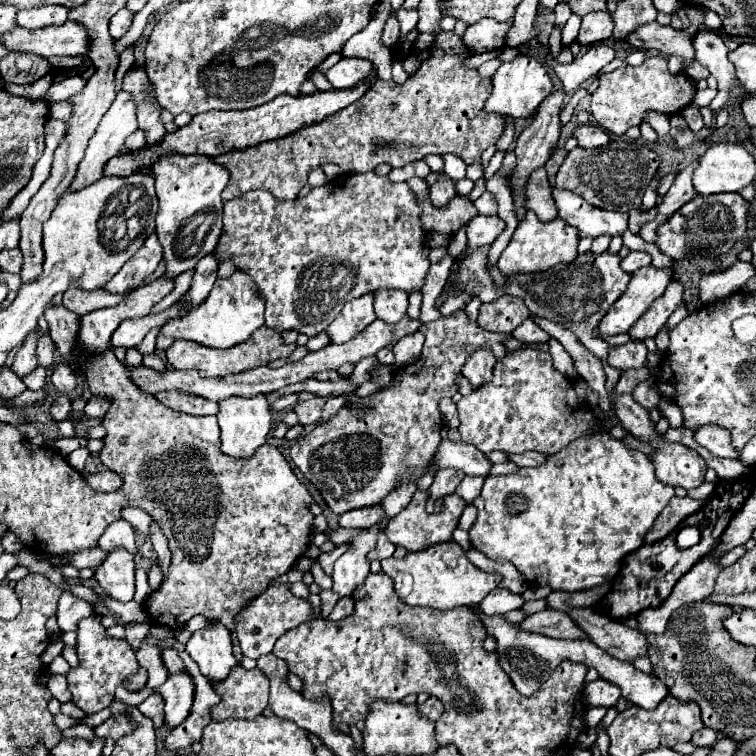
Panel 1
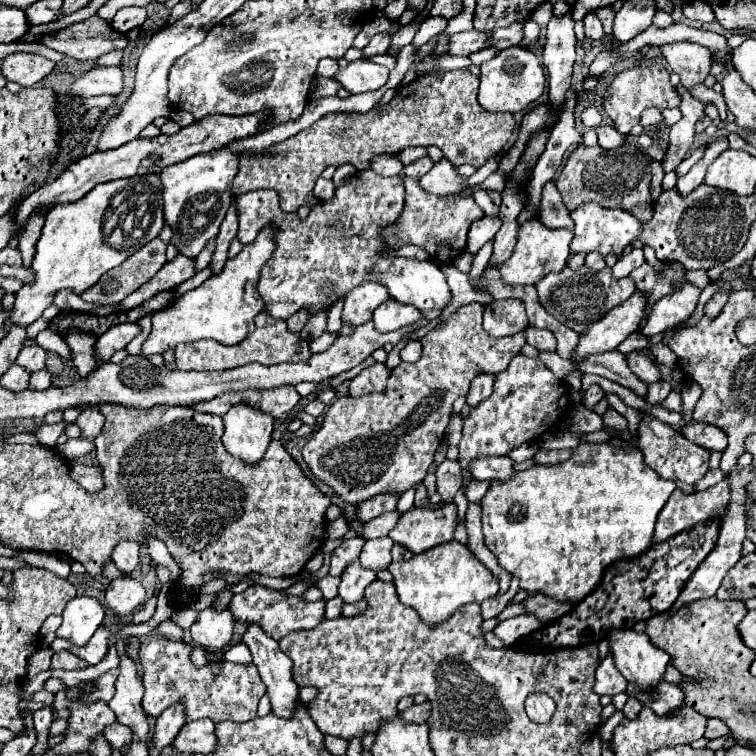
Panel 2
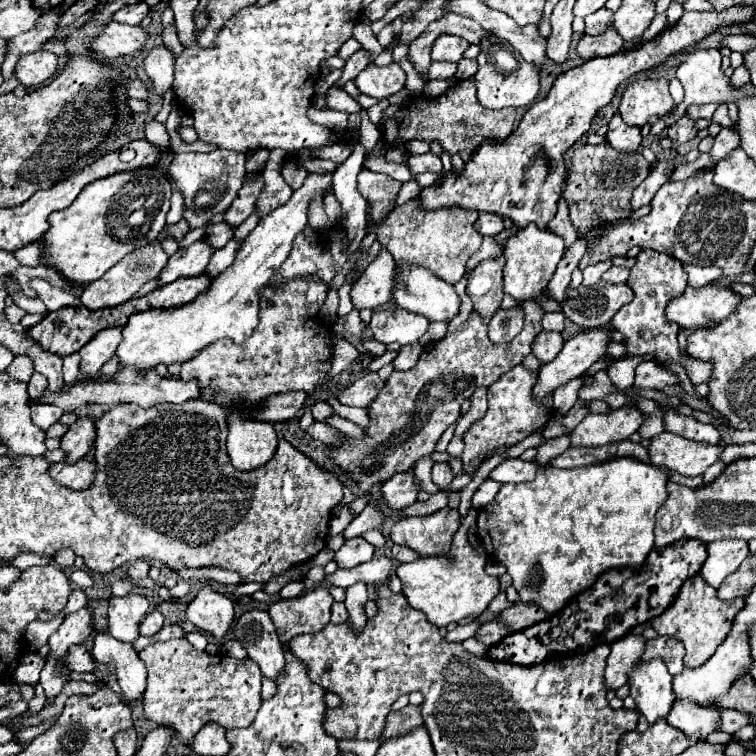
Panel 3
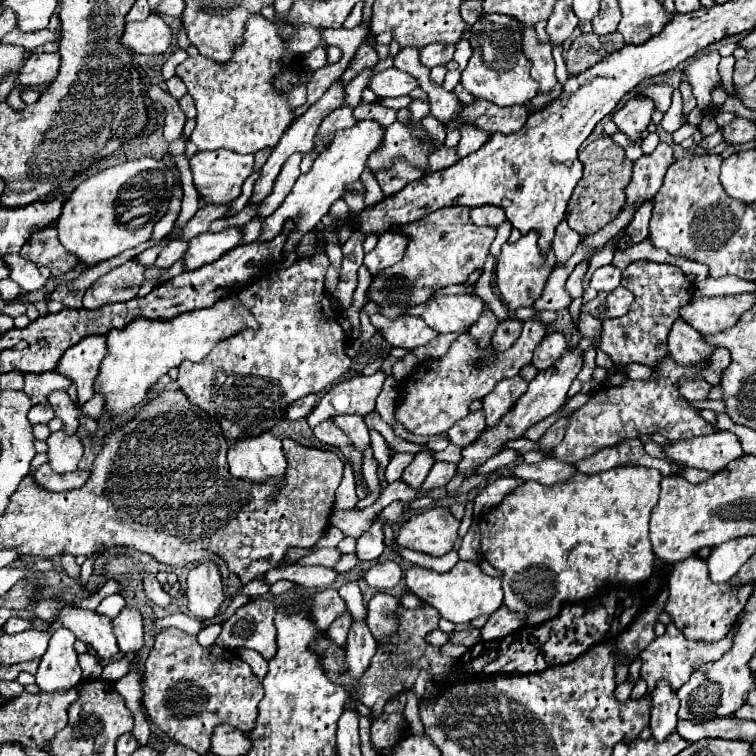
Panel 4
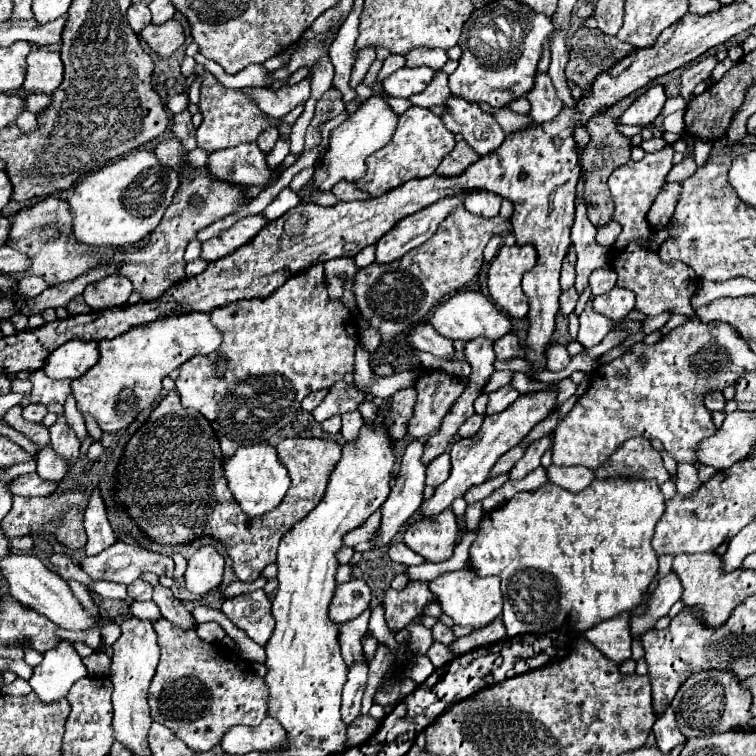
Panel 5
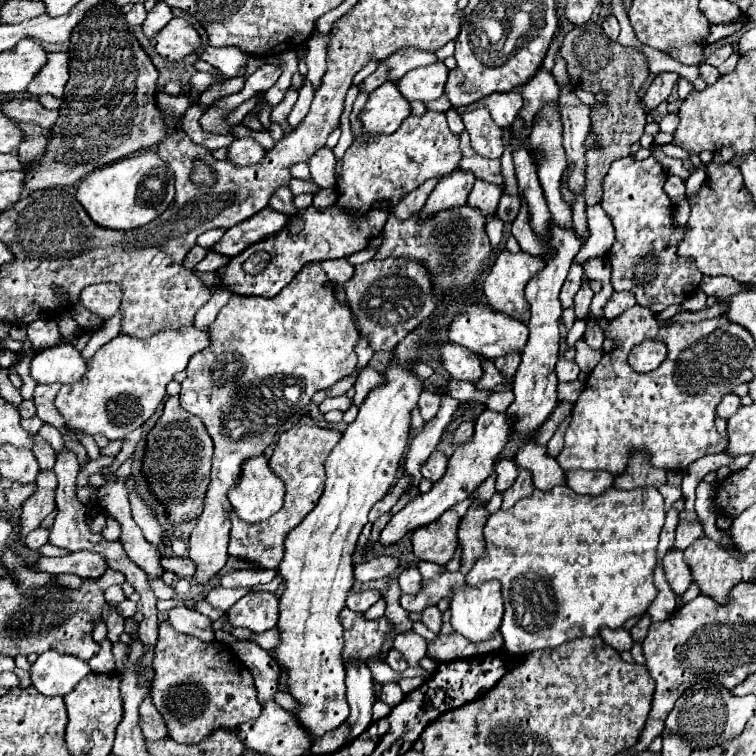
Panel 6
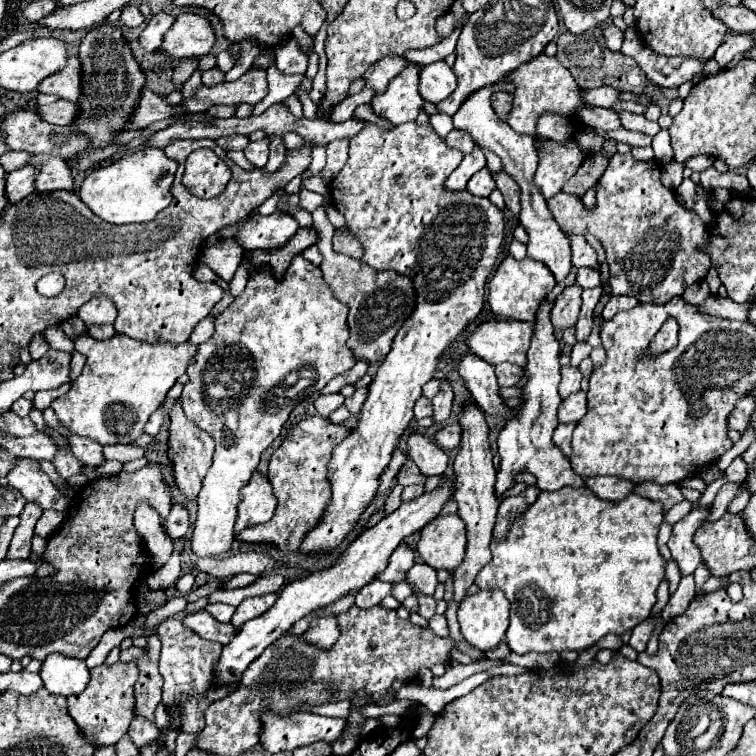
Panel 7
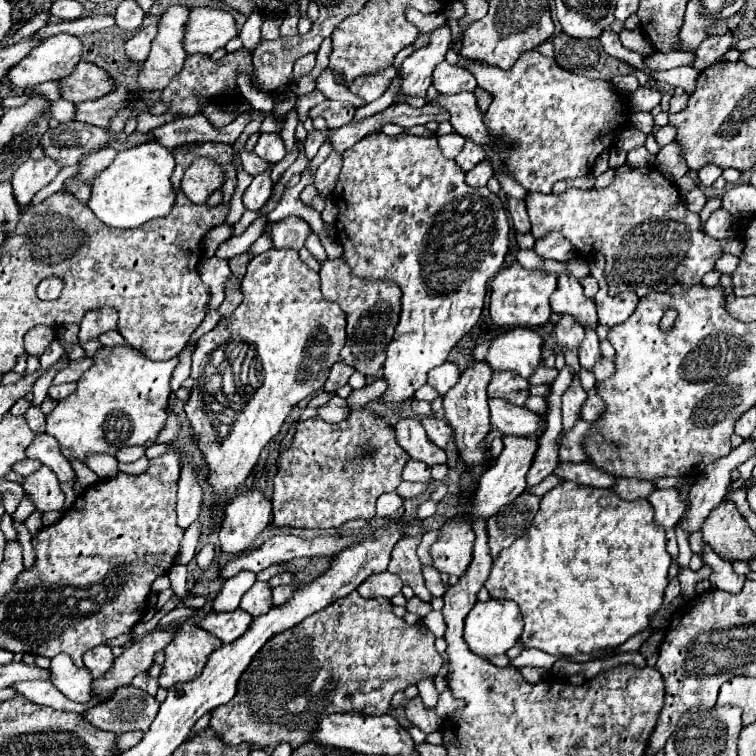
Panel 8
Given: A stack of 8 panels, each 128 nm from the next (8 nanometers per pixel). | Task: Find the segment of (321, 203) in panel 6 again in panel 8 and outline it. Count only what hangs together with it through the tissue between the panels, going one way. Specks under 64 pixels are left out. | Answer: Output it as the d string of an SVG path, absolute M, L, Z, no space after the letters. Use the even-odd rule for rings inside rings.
M327 260L320 269L322 294L330 302L338 302L348 320L348 338L340 352L342 362L354 366L358 372L372 376L382 372L386 360L386 348L392 340L394 328L400 320L402 290L390 280L362 280L352 274L346 260Z

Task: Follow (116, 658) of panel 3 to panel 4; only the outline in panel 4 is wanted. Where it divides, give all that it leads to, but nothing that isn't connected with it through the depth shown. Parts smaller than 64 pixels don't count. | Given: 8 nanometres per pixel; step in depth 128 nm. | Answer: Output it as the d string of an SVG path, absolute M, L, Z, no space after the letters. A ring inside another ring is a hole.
M64 606L58 612L58 624L72 630L84 644L92 646L96 650L96 656L102 660L110 660L120 652L116 636L112 632L112 620L108 616L100 616L92 610Z

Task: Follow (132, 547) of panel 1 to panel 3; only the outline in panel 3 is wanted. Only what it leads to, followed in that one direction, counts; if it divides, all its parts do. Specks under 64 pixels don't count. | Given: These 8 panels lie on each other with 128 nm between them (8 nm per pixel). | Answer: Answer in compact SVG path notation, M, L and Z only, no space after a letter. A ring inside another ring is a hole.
M136 560L128 566L128 576L134 578L134 580L144 580L148 578L148 562L144 560Z

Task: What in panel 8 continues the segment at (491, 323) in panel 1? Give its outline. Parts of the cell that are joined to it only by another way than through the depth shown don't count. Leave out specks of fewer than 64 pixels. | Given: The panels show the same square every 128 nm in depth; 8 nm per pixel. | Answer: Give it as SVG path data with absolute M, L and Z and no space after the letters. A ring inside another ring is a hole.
M494 370L490 386L488 386L488 396L502 398L502 400L514 402L518 406L524 406L524 402L528 398L528 386L530 386L528 380L516 372Z

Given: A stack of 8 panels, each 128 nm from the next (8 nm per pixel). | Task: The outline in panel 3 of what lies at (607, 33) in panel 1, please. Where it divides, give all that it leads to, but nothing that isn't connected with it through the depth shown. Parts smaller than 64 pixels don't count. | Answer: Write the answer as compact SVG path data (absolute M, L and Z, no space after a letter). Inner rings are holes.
M600 8L598 12L584 18L584 22L586 22L584 32L586 34L600 34L600 32L604 32L606 24L612 22L612 18L614 18L614 14L608 8Z

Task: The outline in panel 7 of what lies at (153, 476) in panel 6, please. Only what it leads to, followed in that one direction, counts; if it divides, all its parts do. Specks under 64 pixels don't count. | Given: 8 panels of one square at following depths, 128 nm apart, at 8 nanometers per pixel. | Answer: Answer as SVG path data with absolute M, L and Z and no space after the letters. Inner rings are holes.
M176 402L172 410L168 410L170 416L170 428L168 428L168 458L172 462L172 472L174 472L174 482L182 496L186 500L192 500L200 492L200 484L212 464L212 454L214 454L214 442L208 432L198 428L192 420L186 418L182 412L182 404Z

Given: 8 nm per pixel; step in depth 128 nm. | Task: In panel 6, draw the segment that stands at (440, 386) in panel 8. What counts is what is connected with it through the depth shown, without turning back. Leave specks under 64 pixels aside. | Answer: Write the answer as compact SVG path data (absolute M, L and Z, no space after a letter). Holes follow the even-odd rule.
M444 394L442 396L442 404L440 404L440 410L436 414L434 420L430 420L420 436L414 436L412 442L410 442L410 448L406 452L406 458L404 458L404 474L410 476L410 484L408 488L402 492L402 494L408 494L410 490L418 490L418 484L422 480L422 474L420 474L420 468L424 464L424 460L428 460L428 456L436 450L438 442L440 442L440 436L442 436L442 430L446 428L446 424L450 422L452 418L452 412L458 408L458 400L454 400L452 396Z

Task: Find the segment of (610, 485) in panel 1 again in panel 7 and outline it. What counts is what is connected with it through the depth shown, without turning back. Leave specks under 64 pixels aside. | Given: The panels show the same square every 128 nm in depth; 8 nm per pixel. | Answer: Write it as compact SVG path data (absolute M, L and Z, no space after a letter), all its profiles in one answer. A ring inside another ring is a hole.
M564 486L556 492L540 492L540 496L536 498L534 504L530 504L510 526L508 534L502 540L492 538L490 542L490 550L492 550L492 560L480 570L480 574L476 576L476 586L478 588L502 588L508 602L510 602L510 626L506 630L506 644L510 646L512 652L516 654L526 654L526 652L562 652L562 650L576 650L582 652L586 648L590 648L592 644L596 644L602 636L606 634L618 634L622 636L626 630L632 630L634 626L638 626L640 622L648 620L652 606L656 604L656 590L660 586L660 582L664 580L664 566L666 560L660 556L658 546L656 546L656 536L658 536L658 526L664 520L664 512L662 512L662 504L648 500L644 496L638 496L634 492L630 492L624 500L620 502L608 502L608 500L600 500L596 494L588 492L586 488L572 488L572 486Z

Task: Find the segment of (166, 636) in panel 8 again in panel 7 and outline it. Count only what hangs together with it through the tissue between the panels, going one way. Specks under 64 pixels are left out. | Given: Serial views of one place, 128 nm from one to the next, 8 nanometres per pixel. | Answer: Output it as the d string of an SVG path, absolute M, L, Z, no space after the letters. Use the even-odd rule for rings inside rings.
M136 660L130 664L116 662L112 666L96 666L90 670L88 686L76 694L68 696L68 714L80 728L80 732L96 746L110 746L124 736L132 718L134 718L134 682L136 682Z

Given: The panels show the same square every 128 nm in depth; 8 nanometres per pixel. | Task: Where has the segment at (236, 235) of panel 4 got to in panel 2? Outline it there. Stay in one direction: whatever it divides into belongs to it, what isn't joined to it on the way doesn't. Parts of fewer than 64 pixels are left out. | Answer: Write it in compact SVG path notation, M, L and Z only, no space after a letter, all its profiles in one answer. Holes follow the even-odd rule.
M176 256L172 262L164 264L152 280L148 280L136 292L132 292L130 296L126 296L118 304L118 310L132 310L132 308L144 304L146 300L150 300L152 296L156 296L158 292L174 290L184 280L192 278L192 274L194 274L194 260L188 260L186 256Z

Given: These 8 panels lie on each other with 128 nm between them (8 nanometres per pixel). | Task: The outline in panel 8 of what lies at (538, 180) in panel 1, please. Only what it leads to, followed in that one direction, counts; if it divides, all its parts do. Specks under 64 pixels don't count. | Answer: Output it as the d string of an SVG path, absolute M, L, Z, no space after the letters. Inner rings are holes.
M560 314L560 322L554 322L554 334L556 334L556 342L562 350L566 348L574 348L578 350L580 340L584 338L584 328L582 324L568 314Z

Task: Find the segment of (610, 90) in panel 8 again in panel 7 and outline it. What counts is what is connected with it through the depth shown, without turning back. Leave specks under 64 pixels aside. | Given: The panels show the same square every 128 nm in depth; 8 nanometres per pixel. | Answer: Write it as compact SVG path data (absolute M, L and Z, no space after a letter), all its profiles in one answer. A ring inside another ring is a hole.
M540 54L536 60L524 64L524 68L518 68L516 72L512 72L512 76L508 76L506 80L510 80L510 82L516 84L516 90L512 94L514 96L514 108L512 108L510 118L508 118L508 126L512 126L514 132L518 132L518 134L530 134L538 142L536 120L544 112L556 112L556 114L568 116L568 118L574 120L576 128L582 126L578 122L578 118L576 118L576 108L584 104L582 98L580 98L582 90L572 80L572 74L556 58ZM544 140L544 152L538 156L540 166L534 176L534 184L540 188L546 200L562 190L562 186L576 174L576 168L580 168L580 160L586 158L574 140L570 146L556 144L554 140Z

